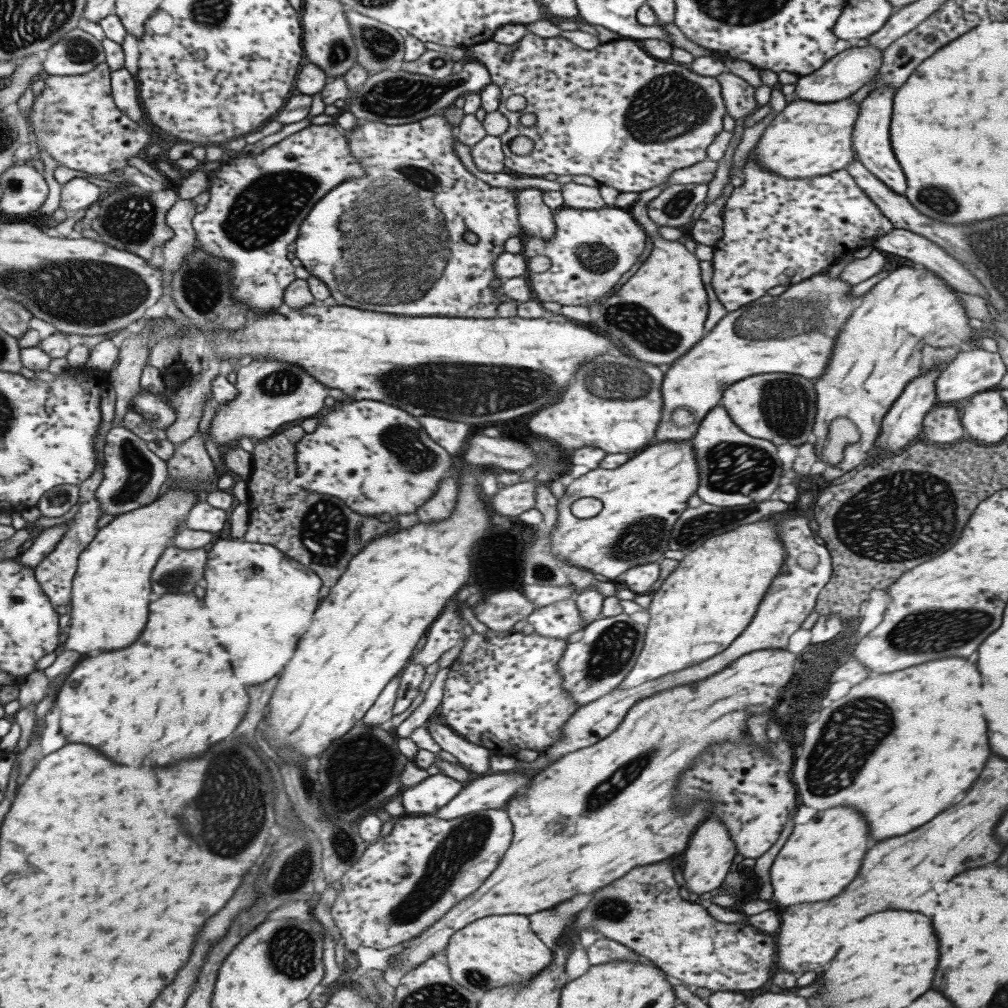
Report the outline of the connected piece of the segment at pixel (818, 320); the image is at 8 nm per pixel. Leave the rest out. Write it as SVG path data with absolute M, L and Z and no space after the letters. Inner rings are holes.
M819 273L788 286L778 296L765 294L722 316L719 324L665 372L661 384L663 412L655 432L657 442L683 442L693 438L695 422L698 427L703 414L717 405L726 387L746 376L781 372L813 381L819 378L831 356L839 329L854 309L854 296L848 295L850 288L849 283L837 277ZM677 410L683 410L683 414ZM673 412L675 418L671 418Z

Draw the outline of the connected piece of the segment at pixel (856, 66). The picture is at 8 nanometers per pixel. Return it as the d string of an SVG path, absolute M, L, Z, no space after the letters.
M874 46L849 47L832 56L814 72L797 78L793 96L814 103L832 103L843 100L875 77L875 73L881 66L881 61L882 50Z

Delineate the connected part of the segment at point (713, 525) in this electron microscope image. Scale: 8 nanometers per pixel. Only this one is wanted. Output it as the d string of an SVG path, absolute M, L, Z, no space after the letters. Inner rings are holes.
M775 497L764 500L763 502L749 502L747 505L730 506L729 508L721 508L720 506L705 503L701 503L695 508L687 507L672 524L672 529L668 536L667 548L669 550L681 550L683 555L687 555L688 552L701 546L708 538L729 532L729 530L733 530L733 528L737 528L742 524L749 524L761 518L779 514L786 508L787 504L777 500Z

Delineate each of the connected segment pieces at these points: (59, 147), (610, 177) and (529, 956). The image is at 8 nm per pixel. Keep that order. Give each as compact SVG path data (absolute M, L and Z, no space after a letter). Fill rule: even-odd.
M103 61L94 66L89 72L76 76L45 76L45 86L37 97L34 96L31 107L31 124L36 136L39 150L45 150L49 156L65 168L80 170L101 176L115 173L120 175L122 168L127 165L131 156L142 156L143 148L149 142L150 132L145 131L139 124L125 116L115 105L110 95L110 68Z
M525 32L524 35L516 42L516 47L511 51L511 58L505 61L503 56L510 51L509 45L499 44L489 39L487 42L474 44L468 47L472 52L472 60L481 63L490 76L490 83L495 84L500 90L500 99L497 110L508 120L508 127L504 134L500 134L501 150L504 154L504 166L518 174L524 174L530 177L541 177L543 174L556 174L563 176L591 176L598 185L605 185L614 188L617 192L643 192L662 184L666 178L678 168L687 168L706 159L706 148L713 142L713 138L721 132L721 119L726 113L726 108L720 95L720 87L715 77L698 76L690 72L689 68L676 63L666 63L660 59L649 56L642 48L637 46L633 39L617 38L606 43L599 43L593 50L583 50L575 46L563 37L541 38L536 34ZM513 94L519 94L525 98L525 107L520 111L511 112L505 109L505 100ZM531 112L535 115L536 121L531 127L525 127L519 123L519 116ZM515 136L526 136L533 142L533 148L527 156L517 156L509 152L509 142Z
M487 916L487 918L475 920L467 924L467 928L461 928L449 938L443 957L450 978L469 992L475 992L475 996L479 998L491 988L515 983L524 985L537 972L545 970L553 962L552 950L543 946L543 942L539 941L539 938L529 930L525 916Z

